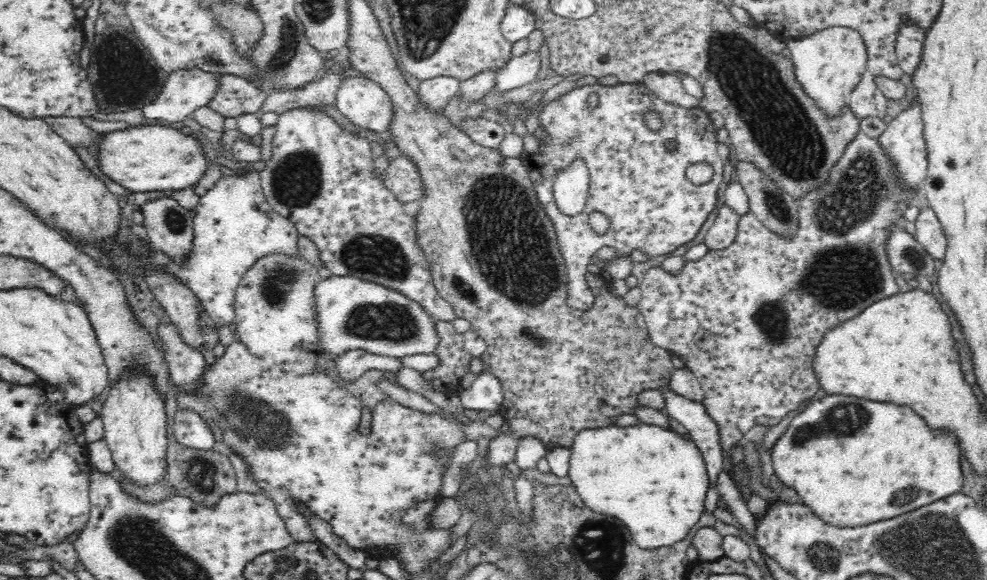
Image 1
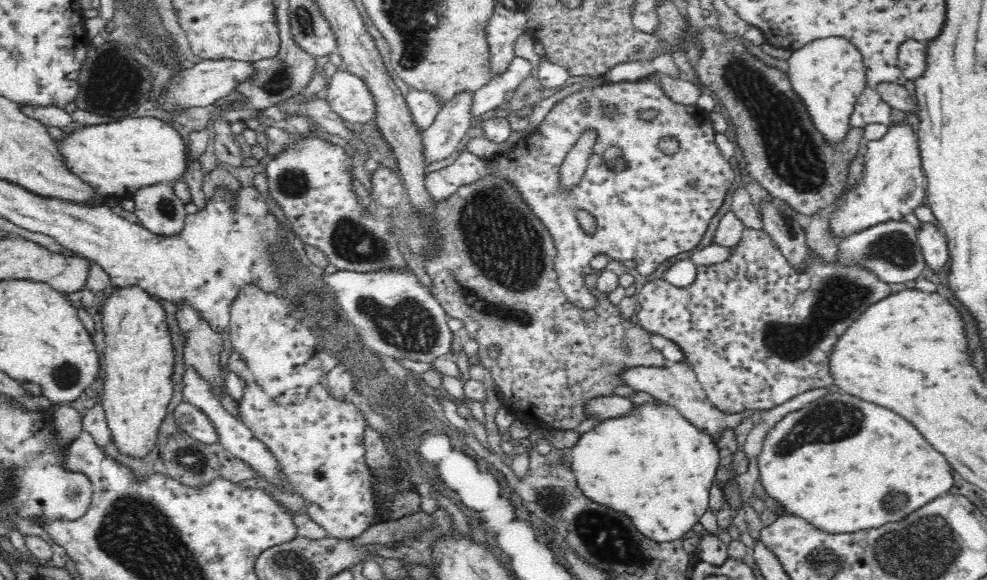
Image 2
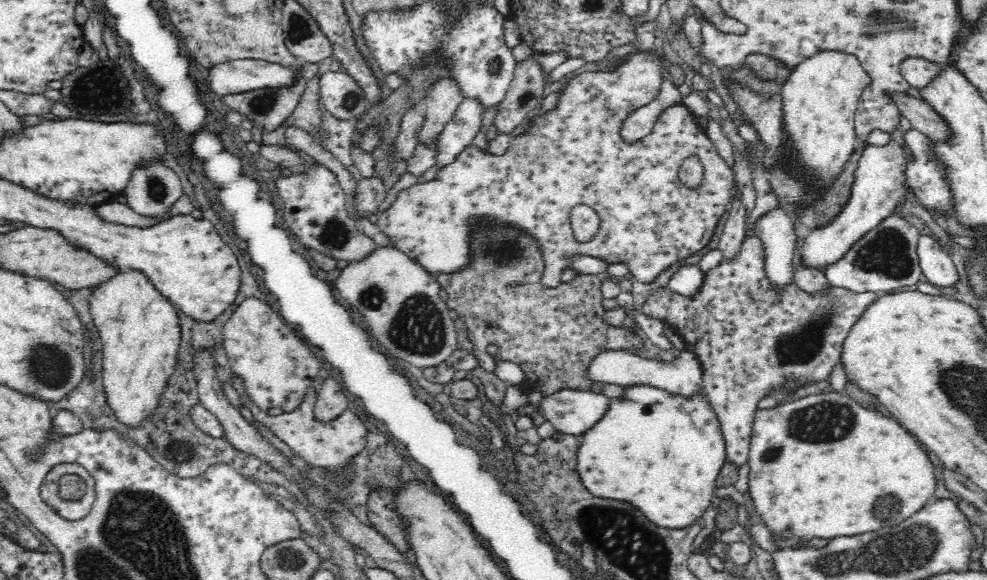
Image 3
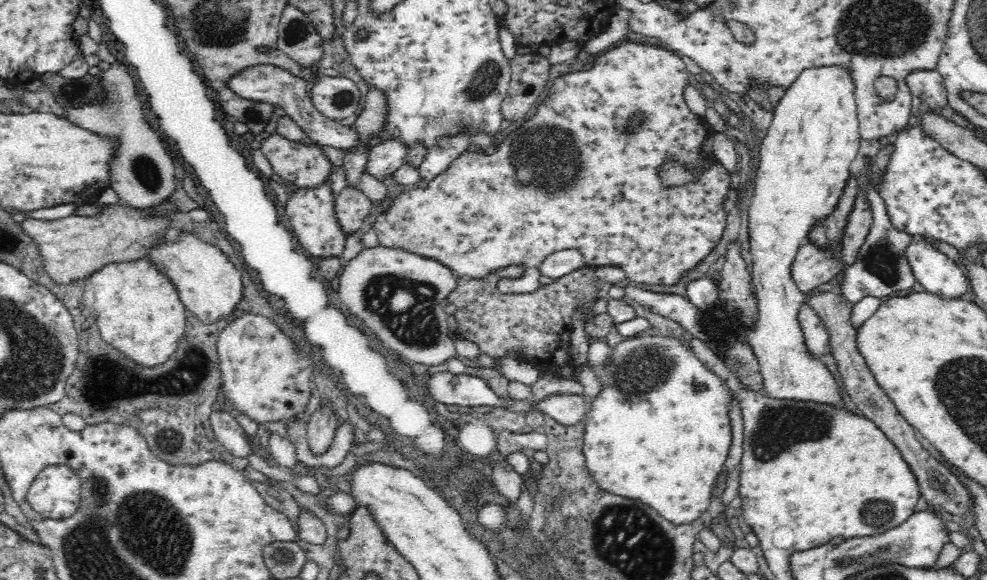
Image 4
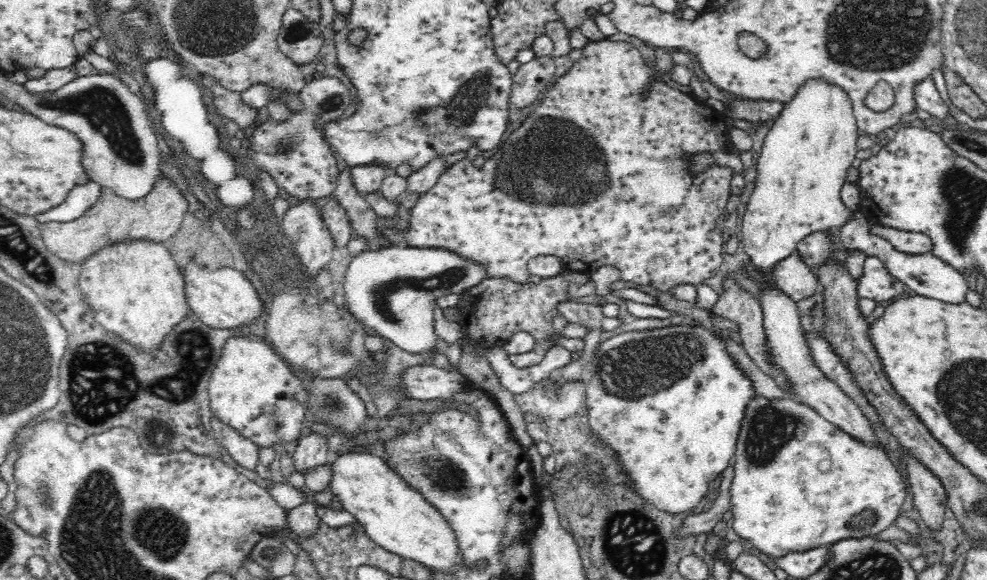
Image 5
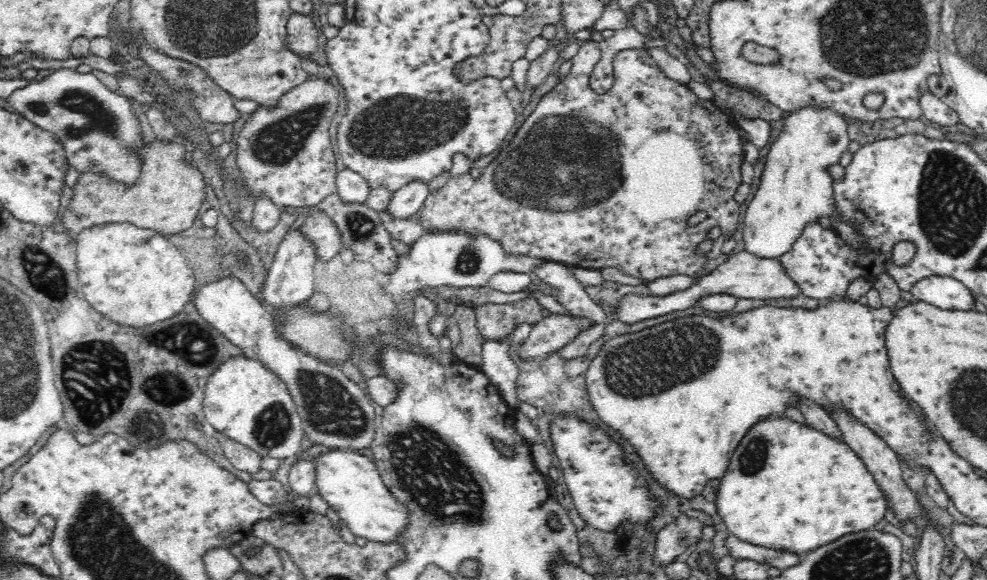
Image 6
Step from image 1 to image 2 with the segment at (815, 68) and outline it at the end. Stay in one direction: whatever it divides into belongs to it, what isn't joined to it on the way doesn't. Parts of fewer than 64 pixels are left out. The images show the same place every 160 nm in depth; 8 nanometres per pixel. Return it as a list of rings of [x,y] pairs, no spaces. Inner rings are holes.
[[[844,36],[817,38],[792,50],[787,62],[792,87],[804,99],[814,125],[829,142],[842,142],[851,126],[849,118],[854,103],[865,90],[865,66],[860,49]]]

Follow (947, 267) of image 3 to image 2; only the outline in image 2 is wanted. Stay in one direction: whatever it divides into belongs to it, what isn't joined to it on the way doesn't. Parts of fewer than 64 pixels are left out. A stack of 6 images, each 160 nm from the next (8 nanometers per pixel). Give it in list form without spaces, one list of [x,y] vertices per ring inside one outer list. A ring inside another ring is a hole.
[[[932,222],[922,223],[920,231],[917,232],[917,239],[926,264],[934,272],[941,272],[950,260],[947,236],[942,233],[942,229]]]

